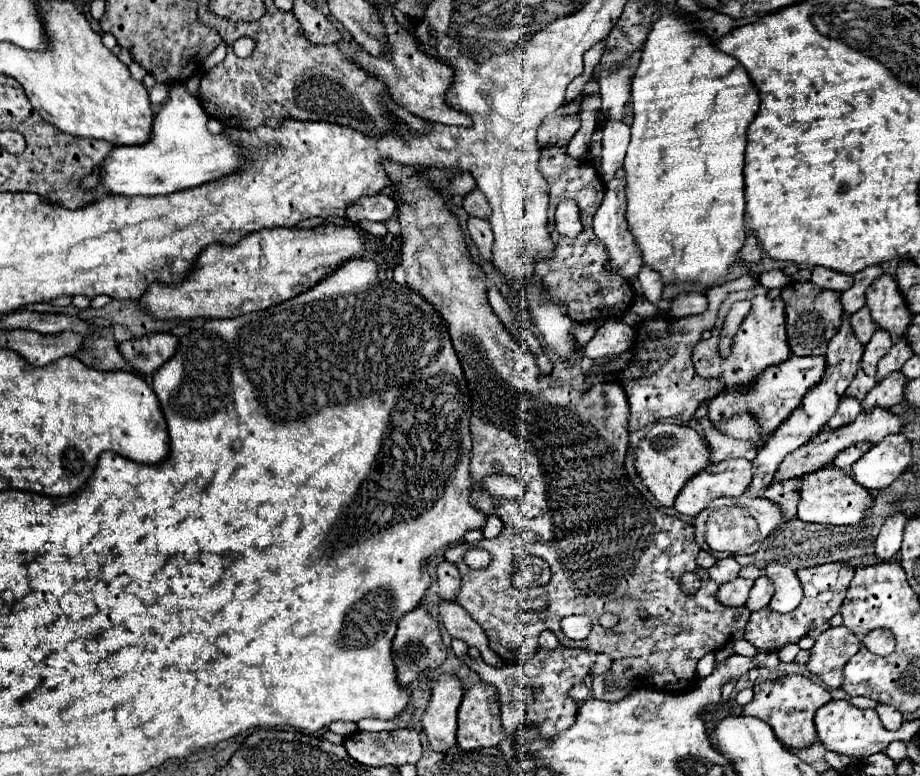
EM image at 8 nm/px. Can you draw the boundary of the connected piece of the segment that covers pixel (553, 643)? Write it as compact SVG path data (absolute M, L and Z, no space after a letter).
M543 630L539 634L539 646L541 648L547 648L547 650L553 650L553 648L559 646L559 640L557 640L557 636L551 630Z

